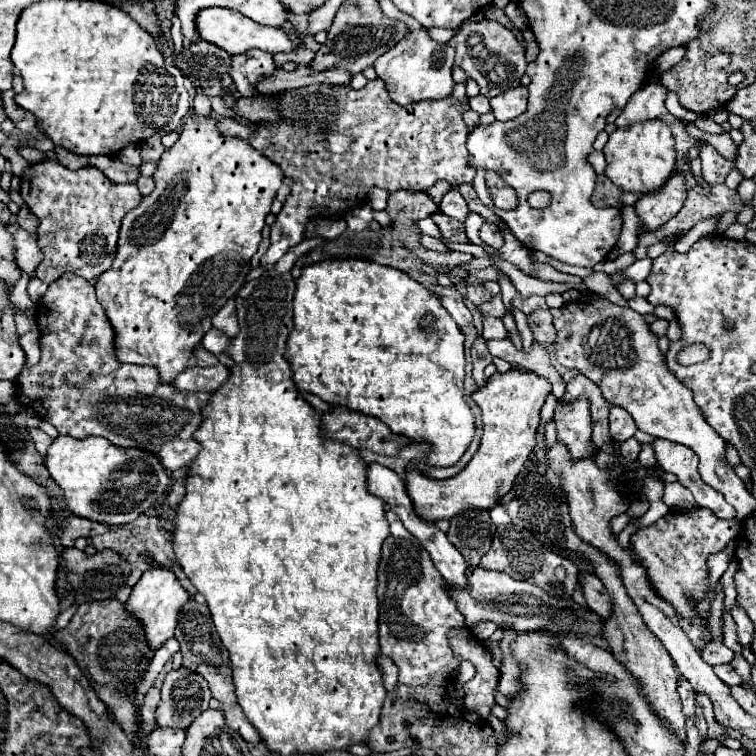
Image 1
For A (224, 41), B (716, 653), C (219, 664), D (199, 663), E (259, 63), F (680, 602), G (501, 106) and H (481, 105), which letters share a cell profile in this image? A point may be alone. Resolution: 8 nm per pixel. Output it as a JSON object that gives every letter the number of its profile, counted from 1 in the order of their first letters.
{"A":1,"B":2,"C":3,"D":3,"E":4,"F":5,"G":6,"H":7}

